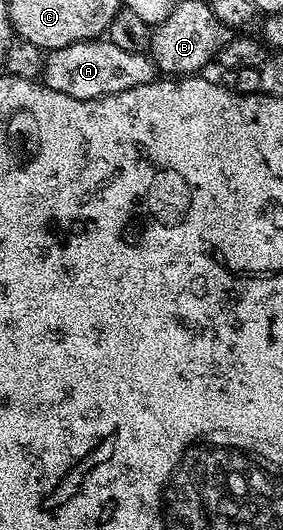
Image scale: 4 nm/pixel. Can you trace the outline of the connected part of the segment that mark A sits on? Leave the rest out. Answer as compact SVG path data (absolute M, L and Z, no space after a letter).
M103 37L82 40L66 44L66 48L47 51L42 75L45 86L54 88L54 92L62 92L62 96L78 100L94 100L126 92L126 88L138 88L142 84L157 81L157 78L156 63L148 54L126 52Z

